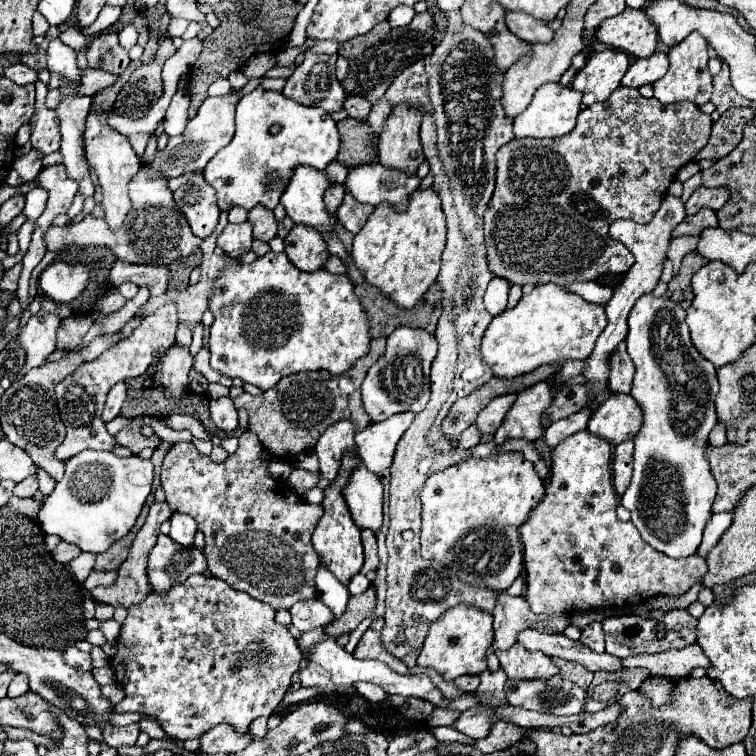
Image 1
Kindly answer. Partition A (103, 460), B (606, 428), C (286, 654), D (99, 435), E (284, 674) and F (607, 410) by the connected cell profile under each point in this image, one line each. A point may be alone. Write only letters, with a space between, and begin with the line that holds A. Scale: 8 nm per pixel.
A
B F
C E
D

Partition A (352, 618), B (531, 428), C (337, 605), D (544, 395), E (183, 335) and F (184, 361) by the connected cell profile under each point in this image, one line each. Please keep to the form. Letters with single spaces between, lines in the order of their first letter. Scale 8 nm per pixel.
A
B D
C
E
F

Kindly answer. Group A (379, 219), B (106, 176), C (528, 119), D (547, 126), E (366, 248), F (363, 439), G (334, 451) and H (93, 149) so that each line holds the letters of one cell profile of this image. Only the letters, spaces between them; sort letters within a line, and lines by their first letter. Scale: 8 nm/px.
A E
B H
C D
F
G

